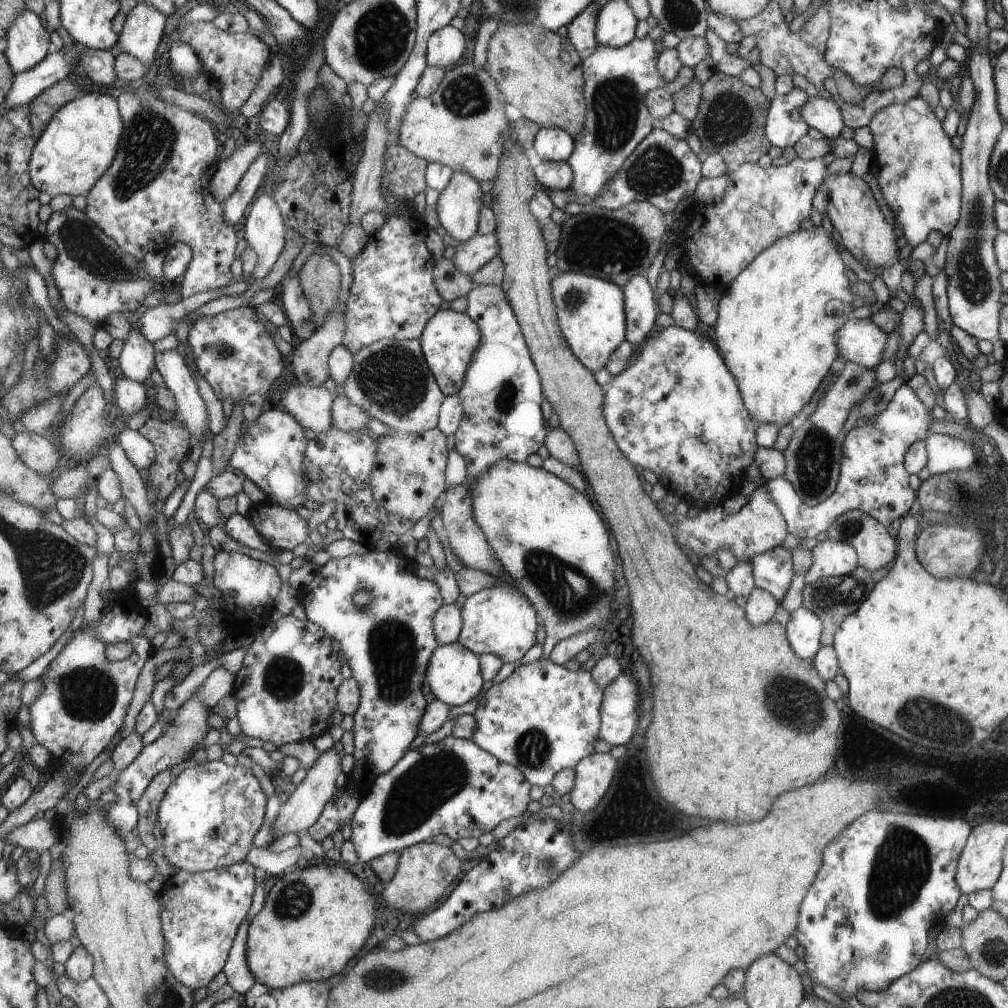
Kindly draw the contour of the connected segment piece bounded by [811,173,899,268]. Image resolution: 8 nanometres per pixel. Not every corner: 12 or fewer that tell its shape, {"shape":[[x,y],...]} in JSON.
{"shape":[[825,174],[811,206],[864,267],[899,260],[863,178]]}

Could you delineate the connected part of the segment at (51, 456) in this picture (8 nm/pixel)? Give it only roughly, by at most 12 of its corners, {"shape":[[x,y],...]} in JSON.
{"shape":[[25,430],[13,439],[29,468],[53,474],[61,454],[42,434]]}

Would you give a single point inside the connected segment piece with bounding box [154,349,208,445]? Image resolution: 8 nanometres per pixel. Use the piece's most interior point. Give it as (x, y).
(170, 364)

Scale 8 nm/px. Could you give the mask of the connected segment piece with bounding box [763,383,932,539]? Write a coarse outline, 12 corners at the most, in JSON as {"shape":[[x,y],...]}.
{"shape":[[901,384],[843,436],[838,480],[810,507],[784,478],[763,490],[787,534],[850,510],[885,527],[910,511],[905,454],[931,418]]}

